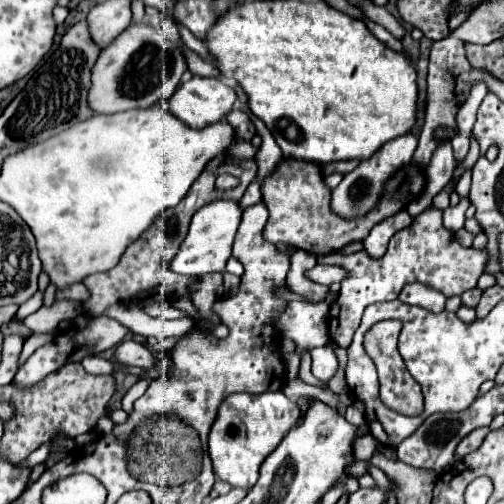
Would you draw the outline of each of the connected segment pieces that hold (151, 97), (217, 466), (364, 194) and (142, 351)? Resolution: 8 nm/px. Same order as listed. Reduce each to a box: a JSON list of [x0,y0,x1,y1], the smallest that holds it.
[[89,16,187,114],[209,390,297,488],[331,132,419,218],[115,340,157,368]]

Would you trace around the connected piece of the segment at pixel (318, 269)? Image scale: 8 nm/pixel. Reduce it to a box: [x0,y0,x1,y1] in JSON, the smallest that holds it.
[305,264,345,286]

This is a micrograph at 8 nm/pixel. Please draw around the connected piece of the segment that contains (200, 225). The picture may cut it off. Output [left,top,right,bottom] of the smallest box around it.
[169,200,241,295]

